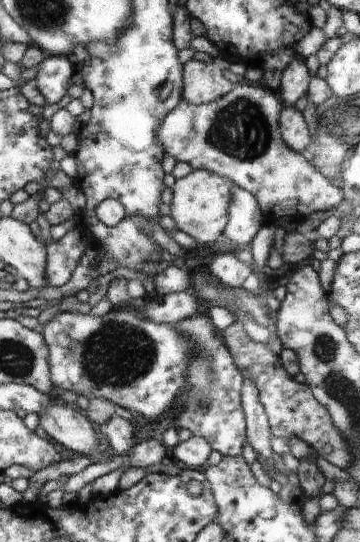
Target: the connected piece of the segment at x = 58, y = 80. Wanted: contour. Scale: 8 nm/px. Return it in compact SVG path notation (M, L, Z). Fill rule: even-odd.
M46 55L35 68L39 69L34 77L37 81L37 89L45 97L49 110L60 106L61 97L65 95L67 83L73 75L73 65L65 57Z

